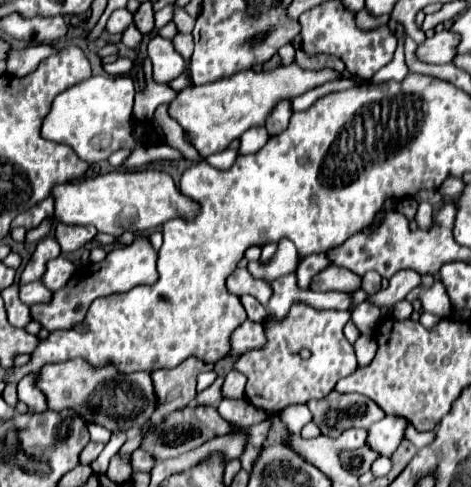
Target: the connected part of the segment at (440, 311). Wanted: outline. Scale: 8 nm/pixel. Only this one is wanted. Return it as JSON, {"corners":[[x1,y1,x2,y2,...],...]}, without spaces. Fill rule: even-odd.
{"corners":[[439,281,431,287,431,289,423,289,421,285,415,287,407,297,407,301,413,301,413,299,421,299,421,305,423,305,423,311,429,311,437,317,447,317,451,315,453,307,449,305,449,297,445,293,445,287,439,285]]}

